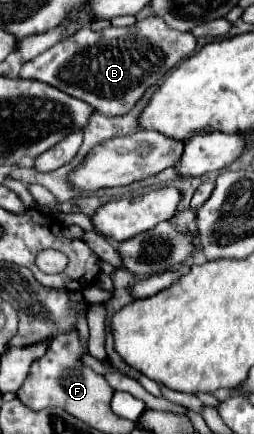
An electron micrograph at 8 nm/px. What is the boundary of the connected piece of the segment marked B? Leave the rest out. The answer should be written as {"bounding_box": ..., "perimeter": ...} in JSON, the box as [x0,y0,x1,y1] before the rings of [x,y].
{"bounding_box":[20,17,196,117],"perimeter":[[[146,17],[132,27],[122,27],[122,29],[108,27],[98,33],[94,33],[90,27],[82,27],[78,33],[70,35],[68,39],[64,39],[58,45],[40,53],[34,61],[26,61],[24,67],[20,69],[20,77],[24,77],[24,79],[34,77],[42,83],[58,87],[64,93],[86,101],[88,105],[94,107],[94,111],[114,117],[114,115],[128,113],[134,107],[134,103],[144,95],[144,91],[148,87],[156,85],[178,61],[192,55],[194,47],[196,47],[196,43],[194,43],[192,33],[180,33],[180,31],[168,29],[164,25],[164,21],[160,21],[160,17]]]}

